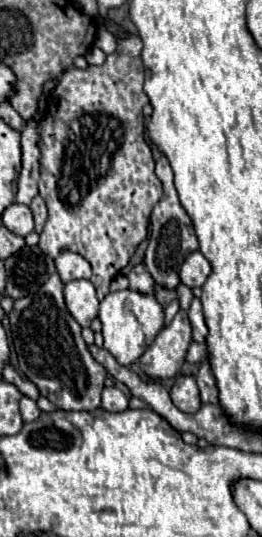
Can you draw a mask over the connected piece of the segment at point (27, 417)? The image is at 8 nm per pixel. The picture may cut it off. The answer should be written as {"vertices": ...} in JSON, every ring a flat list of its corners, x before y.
{"vertices":[[21,398,21,402,19,402,19,406,21,406,21,416,23,416,23,422,33,422,33,420,37,420,39,416,41,416,41,410,37,408,37,404,31,400,31,398]]}

